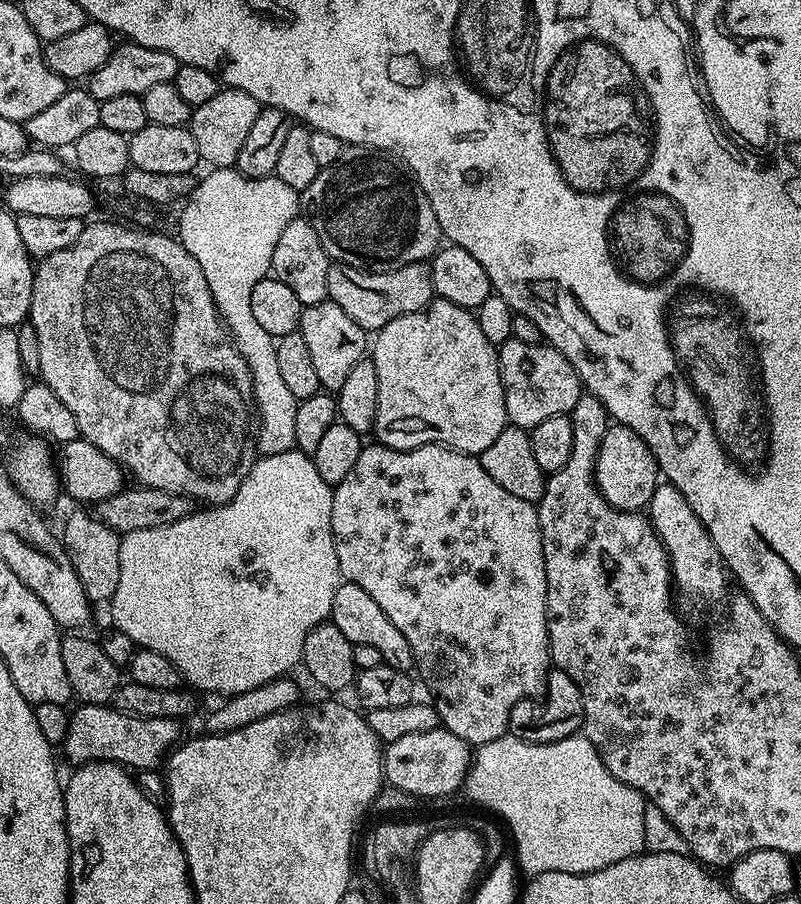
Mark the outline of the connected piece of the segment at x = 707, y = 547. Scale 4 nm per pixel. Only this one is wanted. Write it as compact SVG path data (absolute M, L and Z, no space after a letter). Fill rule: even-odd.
M667 482L657 483L654 494L650 498L646 515L652 522L652 531L664 544L668 551L668 564L672 568L672 583L675 591L688 604L696 608L704 608L707 604L716 604L724 596L724 576L726 569L720 552L714 546L706 526L690 510L690 502L682 498L682 494L674 485Z

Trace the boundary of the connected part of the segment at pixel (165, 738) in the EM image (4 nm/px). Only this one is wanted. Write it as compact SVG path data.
M80 704L77 709L71 713L62 745L64 756L72 766L89 760L110 760L129 770L152 770L181 739L181 725L170 718L127 716L108 704Z

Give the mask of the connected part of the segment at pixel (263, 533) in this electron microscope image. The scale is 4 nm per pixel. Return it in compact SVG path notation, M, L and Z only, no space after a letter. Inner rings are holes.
M293 450L282 456L265 456L257 459L246 474L242 486L234 498L226 504L209 507L208 512L193 511L191 516L182 518L170 526L158 526L150 530L134 530L123 533L120 541L120 569L118 570L118 590L114 590L110 601L111 623L118 630L130 634L130 638L140 648L149 648L162 658L170 658L180 671L183 683L204 692L221 692L221 697L237 696L246 690L254 690L271 680L289 675L292 667L299 665L304 658L306 634L314 626L325 623L331 617L334 594L342 583L338 554L332 537L332 493L333 485L322 482L322 474L314 466L311 455Z

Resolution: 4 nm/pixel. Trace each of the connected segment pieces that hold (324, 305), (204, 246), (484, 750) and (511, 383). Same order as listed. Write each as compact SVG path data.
M327 299L317 304L307 305L301 311L298 331L302 334L302 338L306 338L306 346L310 349L310 359L314 361L314 371L318 373L318 382L321 389L329 394L339 392L342 382L346 382L346 377L349 376L350 370L354 370L354 366L359 360L365 359L365 329L360 328L358 322L354 322L354 318L350 318L350 314L346 314L346 310L342 310L342 306L338 306L333 300Z
M235 167L212 168L209 173L209 176L205 180L201 179L193 192L183 201L184 209L180 212L180 232L178 231L179 242L198 262L198 266L202 266L202 274L206 274L206 286L210 286L210 294L216 303L218 314L250 370L252 396L256 400L259 418L294 418L298 402L294 394L290 394L290 389L284 385L278 367L276 340L270 334L266 334L266 330L262 330L260 323L254 319L250 307L250 294L254 286L258 286L258 282L271 273L274 246L278 246L282 230L286 230L291 220L297 219L302 208L301 193L286 186L286 182L282 182L274 174L251 180L250 177L237 172Z
M505 734L494 738L494 742L486 742L479 745L475 749L472 765L468 767L468 776L464 780L463 791L468 792L468 796L476 804L481 804L484 808L489 808L492 812L497 812L502 819L508 823L508 828L512 831L510 840L516 843L516 852L514 851L514 859L521 873L528 872L529 877L540 876L543 872L565 872L566 874L586 874L587 872L602 872L606 866L614 866L614 862L622 862L631 856L639 856L645 851L644 831L648 828L648 816L644 813L646 809L646 801L644 795L638 790L634 790L630 786L626 786L626 782L618 782L618 778L614 778L614 774L610 774L610 770L606 770L606 766L602 762L602 758L598 754L598 750L594 750L594 746L582 734L567 736L558 742L550 742L549 744L531 744L522 738Z
M511 339L499 345L498 351L509 425L530 430L546 418L566 416L574 410L582 394L580 376L558 349L547 342L527 344Z

